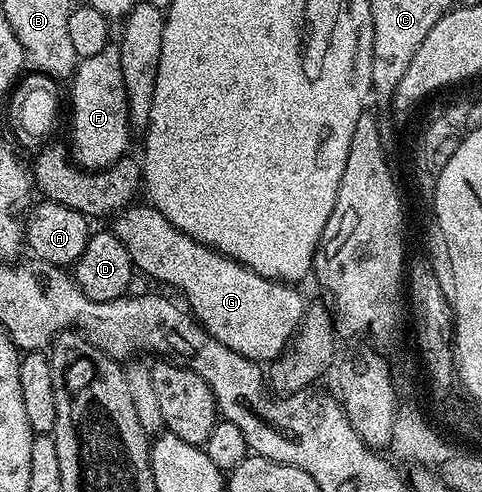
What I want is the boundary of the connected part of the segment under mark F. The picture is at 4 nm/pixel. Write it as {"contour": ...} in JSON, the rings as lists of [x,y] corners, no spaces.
{"contour":[[[117,46],[100,49],[87,59],[79,59],[72,76],[74,88],[70,99],[74,102],[74,147],[72,158],[79,167],[101,169],[111,167],[127,154],[130,147],[130,106],[124,89],[124,69],[120,69]]]}

